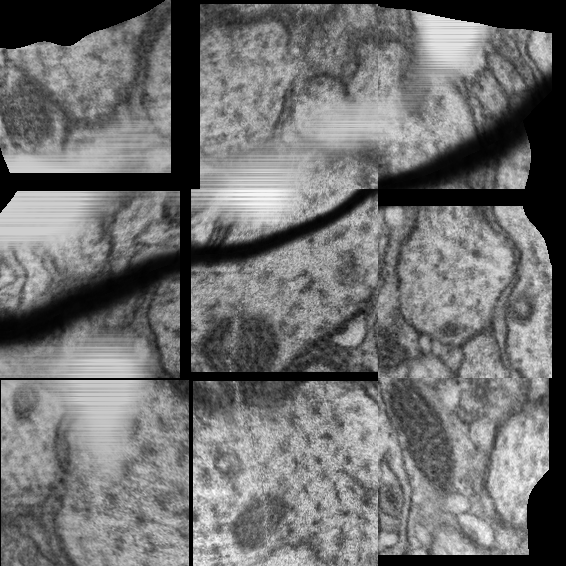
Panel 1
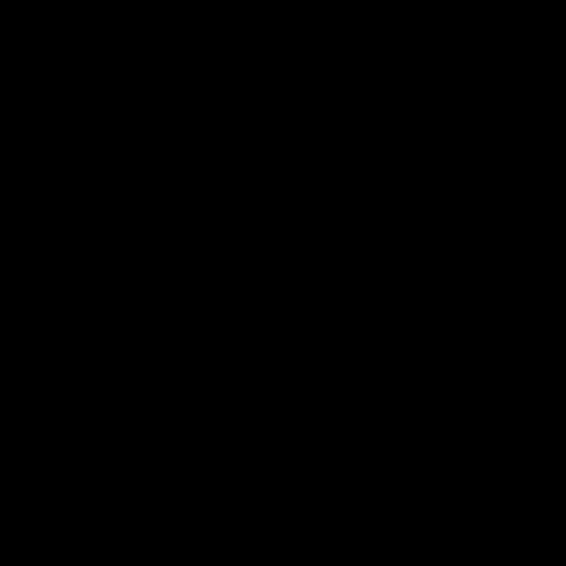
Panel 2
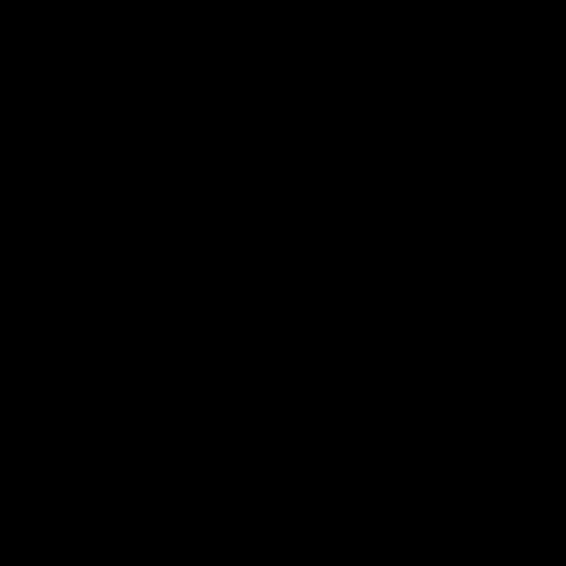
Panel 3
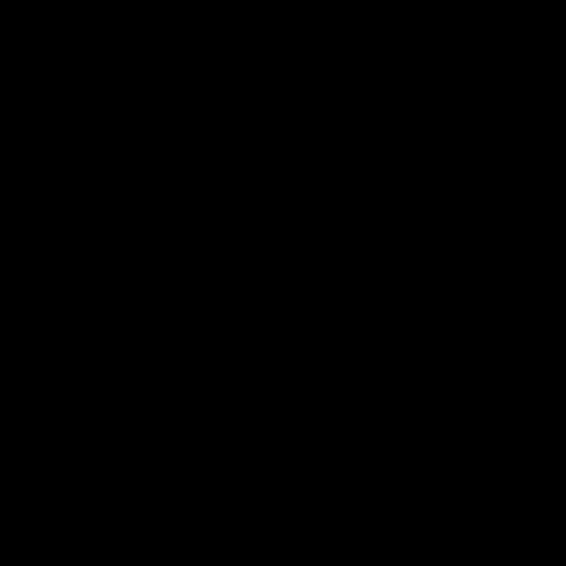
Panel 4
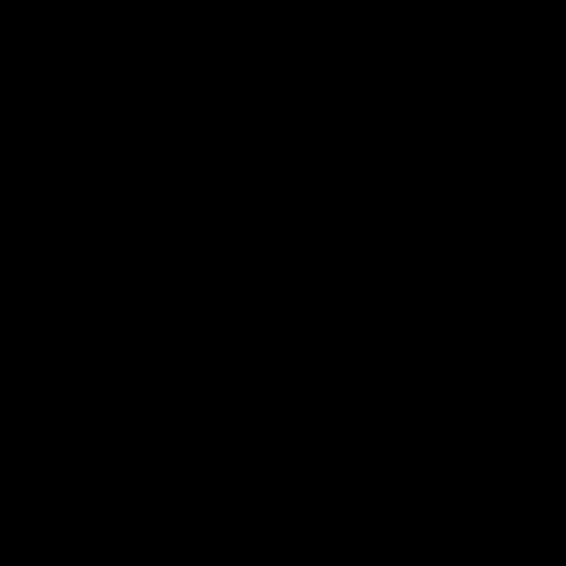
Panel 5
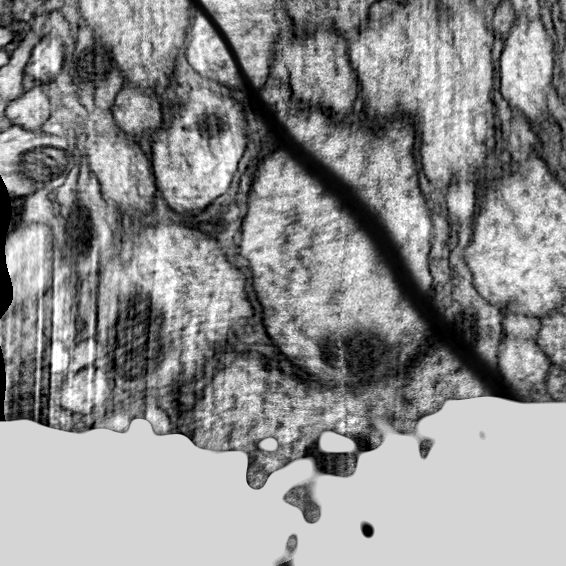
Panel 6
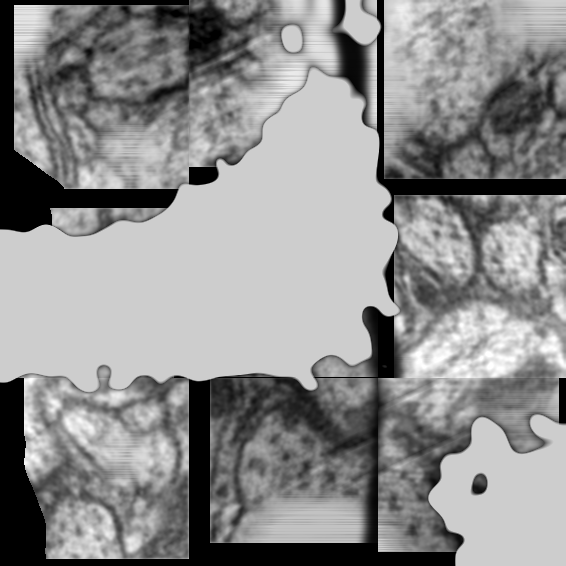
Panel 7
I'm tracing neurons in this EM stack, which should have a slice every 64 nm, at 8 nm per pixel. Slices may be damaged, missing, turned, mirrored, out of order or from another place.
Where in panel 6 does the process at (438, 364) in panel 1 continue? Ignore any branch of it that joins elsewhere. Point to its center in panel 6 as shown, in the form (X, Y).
(522, 364)

